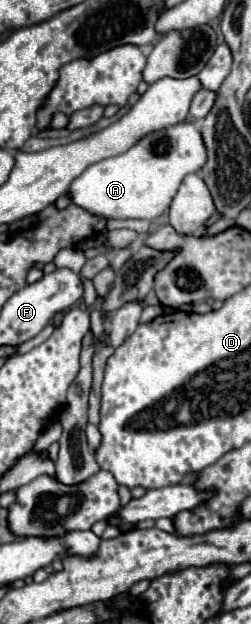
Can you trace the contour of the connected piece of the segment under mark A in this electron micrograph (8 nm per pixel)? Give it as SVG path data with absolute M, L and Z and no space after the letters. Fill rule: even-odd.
M178 123L164 131L152 131L126 153L102 159L78 175L66 197L84 211L104 219L156 219L168 207L178 185L188 173L196 173L206 163L206 147L194 123Z

